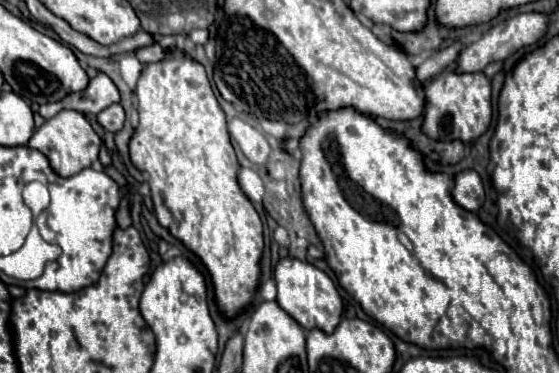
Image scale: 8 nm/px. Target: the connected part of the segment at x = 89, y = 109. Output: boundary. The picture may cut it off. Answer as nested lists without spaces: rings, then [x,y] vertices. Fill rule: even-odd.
[[[99,72],[95,78],[89,80],[89,86],[81,90],[81,94],[67,94],[61,102],[49,102],[39,108],[39,114],[49,120],[53,114],[61,110],[77,110],[81,114],[95,116],[97,112],[105,110],[107,106],[119,102],[119,90],[111,82],[111,78],[103,72]]]

